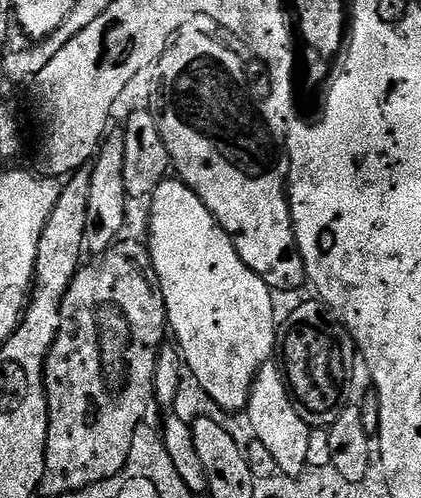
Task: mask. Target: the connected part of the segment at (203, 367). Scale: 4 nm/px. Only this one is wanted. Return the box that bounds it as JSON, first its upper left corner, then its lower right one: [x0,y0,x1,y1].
[147,178,279,413]

